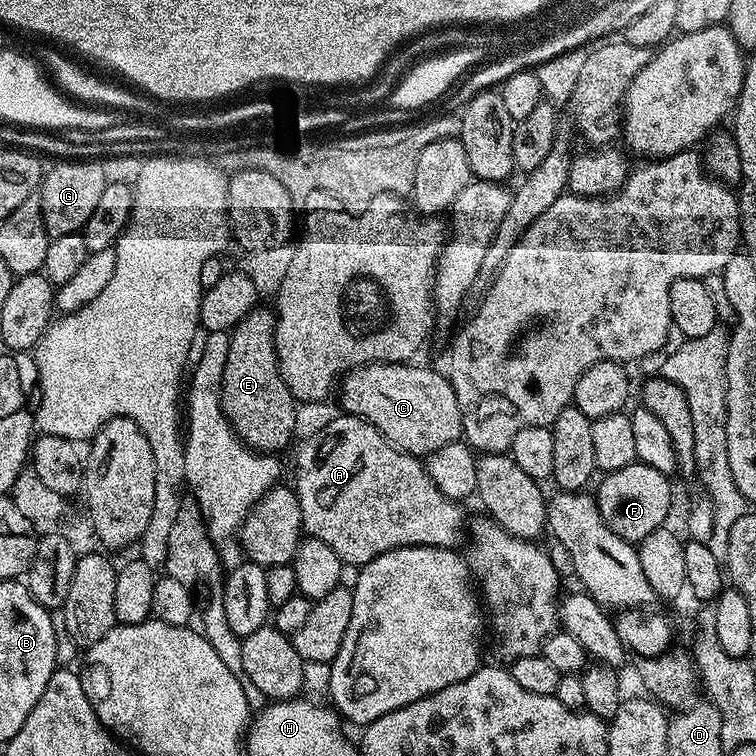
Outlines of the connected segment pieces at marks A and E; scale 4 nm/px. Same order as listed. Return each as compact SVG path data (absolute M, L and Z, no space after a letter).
M339 414L324 424L296 452L294 491L301 504L303 531L318 538L338 554L341 564L363 566L386 551L398 547L456 546L466 532L464 512L428 477L428 469L417 457L401 452L378 429L361 416Z
M257 306L241 318L232 329L229 338L229 354L221 382L221 406L237 439L254 452L280 454L296 432L296 408L298 402L290 394L276 361L276 313L271 307Z

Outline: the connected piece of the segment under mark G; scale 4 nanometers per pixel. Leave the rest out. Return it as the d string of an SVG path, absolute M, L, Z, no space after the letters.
M68 158L63 162L56 162L49 172L47 169L43 173L38 195L49 237L74 234L83 229L102 195L102 190L106 190L110 182L110 176L104 173L103 166L105 165L99 159Z

